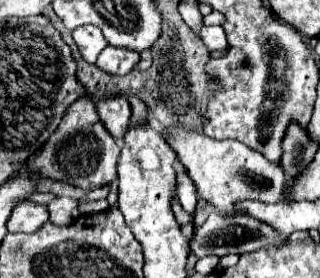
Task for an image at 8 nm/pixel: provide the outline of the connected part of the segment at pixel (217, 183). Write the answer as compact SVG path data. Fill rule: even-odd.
M180 126L166 130L164 138L170 142L180 162L186 166L194 186L198 188L198 196L210 202L216 210L232 216L242 216L242 210L236 208L236 202L242 200L258 200L270 204L290 202L286 194L288 180L284 176L284 170L276 162L262 158L262 154L250 150L248 146L236 140L214 140L206 134L188 132Z

